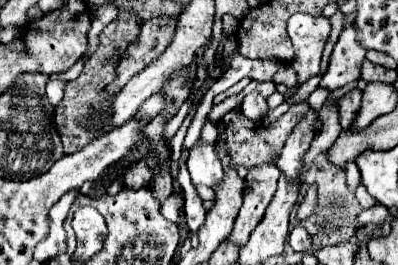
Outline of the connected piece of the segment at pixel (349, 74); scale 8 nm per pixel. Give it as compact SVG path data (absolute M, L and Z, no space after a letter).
M354 22L342 30L338 42L334 44L328 70L320 80L322 88L336 90L336 88L342 88L354 80L358 80L358 74L360 74L360 68L362 68L362 62L364 62L368 50L364 46L358 46L356 34L358 34L358 30L356 30Z

